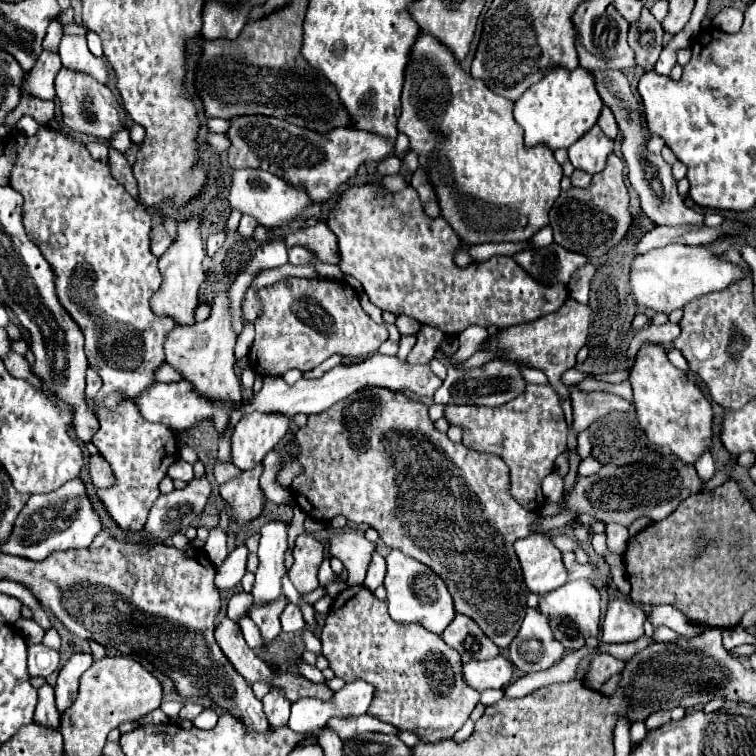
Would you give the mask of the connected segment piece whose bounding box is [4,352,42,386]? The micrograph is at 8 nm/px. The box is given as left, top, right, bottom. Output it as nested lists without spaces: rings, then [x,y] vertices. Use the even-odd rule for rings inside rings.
[[[10,352],[8,356],[4,356],[4,364],[6,364],[8,372],[14,374],[16,378],[24,378],[24,380],[34,382],[34,386],[42,386],[40,380],[38,380],[36,376],[32,376],[30,366],[28,366],[28,362],[26,362],[24,356],[20,356],[20,354],[16,354],[16,352]]]

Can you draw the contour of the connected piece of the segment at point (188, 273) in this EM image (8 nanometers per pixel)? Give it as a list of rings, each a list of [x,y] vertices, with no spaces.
[[[194,214],[186,220],[178,220],[176,240],[172,246],[160,256],[158,268],[162,272],[162,288],[152,296],[152,310],[156,314],[170,314],[178,326],[194,324],[194,308],[198,304],[198,288],[204,280],[202,260],[206,256],[204,238],[202,238],[202,214]]]

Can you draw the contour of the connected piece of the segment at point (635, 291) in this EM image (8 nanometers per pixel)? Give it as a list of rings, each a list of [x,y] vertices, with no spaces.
[[[670,244],[636,256],[628,282],[630,294],[638,308],[670,314],[672,310],[682,308],[698,296],[728,288],[732,282],[736,282],[736,278],[740,278],[740,274],[742,272],[738,266],[722,260],[718,254],[712,254],[706,246]]]

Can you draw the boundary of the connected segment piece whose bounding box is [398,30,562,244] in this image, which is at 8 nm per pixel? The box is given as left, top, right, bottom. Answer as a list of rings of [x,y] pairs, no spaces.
[[[422,30],[418,32],[418,38],[410,50],[408,56],[408,64],[404,70],[404,88],[402,88],[402,114],[398,118],[398,132],[408,136],[410,142],[410,150],[418,156],[418,166],[420,170],[424,170],[428,174],[428,180],[436,192],[438,198],[438,206],[440,206],[440,216],[452,226],[452,230],[458,234],[458,238],[466,244],[486,244],[486,242],[524,242],[528,240],[534,232],[538,232],[540,228],[544,228],[548,224],[548,210],[552,208],[554,200],[560,194],[560,180],[562,180],[562,166],[556,162],[552,150],[548,150],[546,146],[524,146],[524,138],[522,138],[522,130],[520,124],[514,122],[514,114],[512,114],[512,100],[506,100],[504,96],[494,94],[492,90],[488,90],[488,86],[482,80],[472,78],[468,72],[464,72],[464,68],[460,66],[460,62],[456,62],[456,56],[436,38],[432,38],[432,34],[424,34]]]

